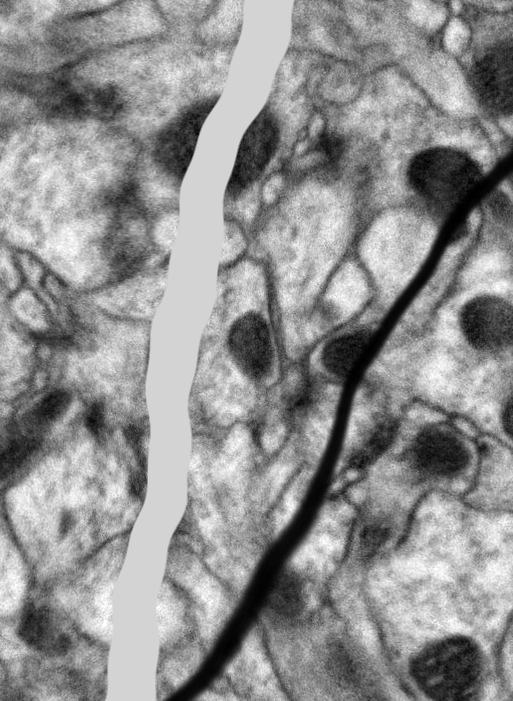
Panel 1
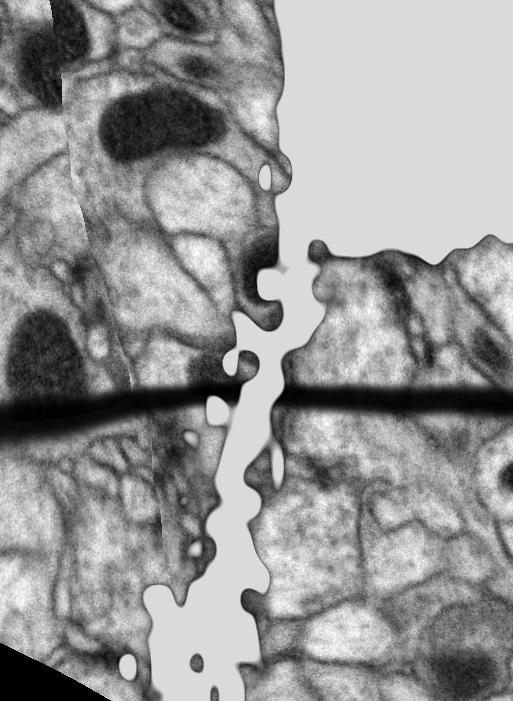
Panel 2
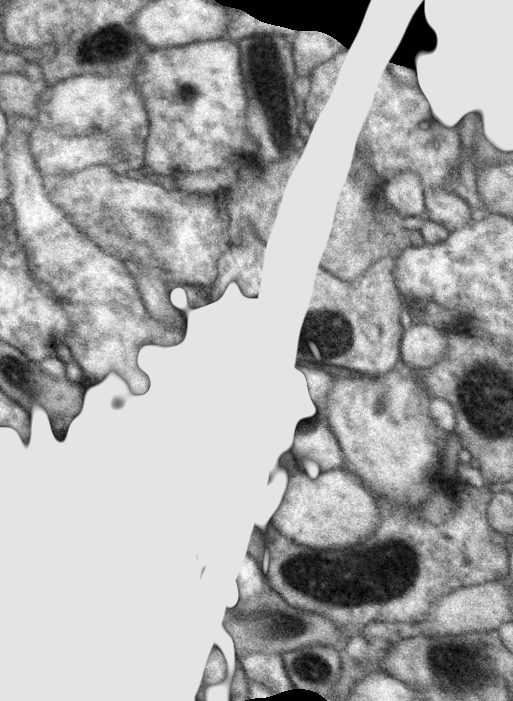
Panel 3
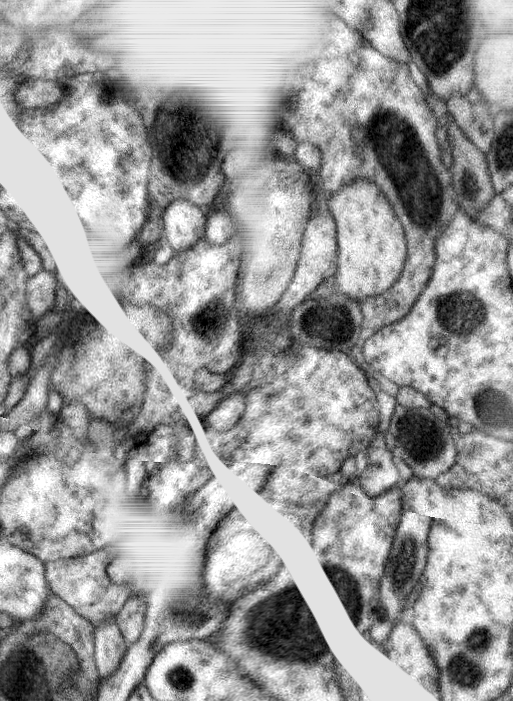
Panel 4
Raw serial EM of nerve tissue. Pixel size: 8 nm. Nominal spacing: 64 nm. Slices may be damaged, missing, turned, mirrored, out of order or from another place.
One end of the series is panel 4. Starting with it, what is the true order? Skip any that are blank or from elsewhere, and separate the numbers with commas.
4, 2, 1, 3

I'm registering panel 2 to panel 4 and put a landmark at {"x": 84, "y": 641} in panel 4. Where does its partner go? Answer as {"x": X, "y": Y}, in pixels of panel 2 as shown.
{"x": 444, "y": 590}

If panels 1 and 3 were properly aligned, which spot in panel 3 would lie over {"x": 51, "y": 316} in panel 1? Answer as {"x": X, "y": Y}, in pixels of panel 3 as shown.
{"x": 394, "y": 213}

